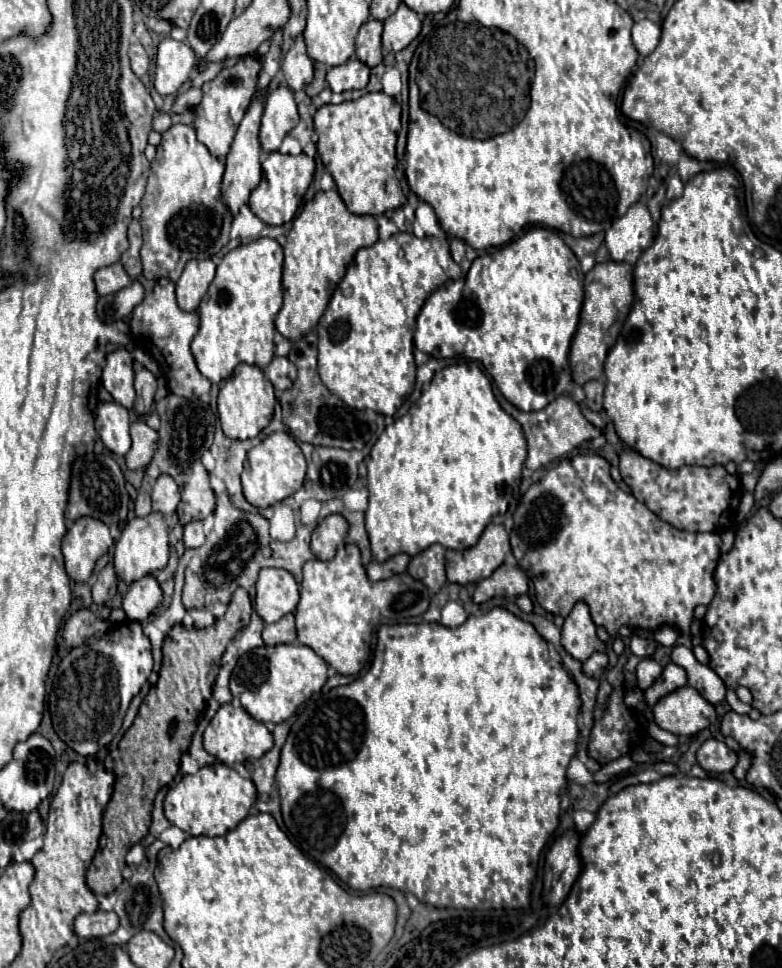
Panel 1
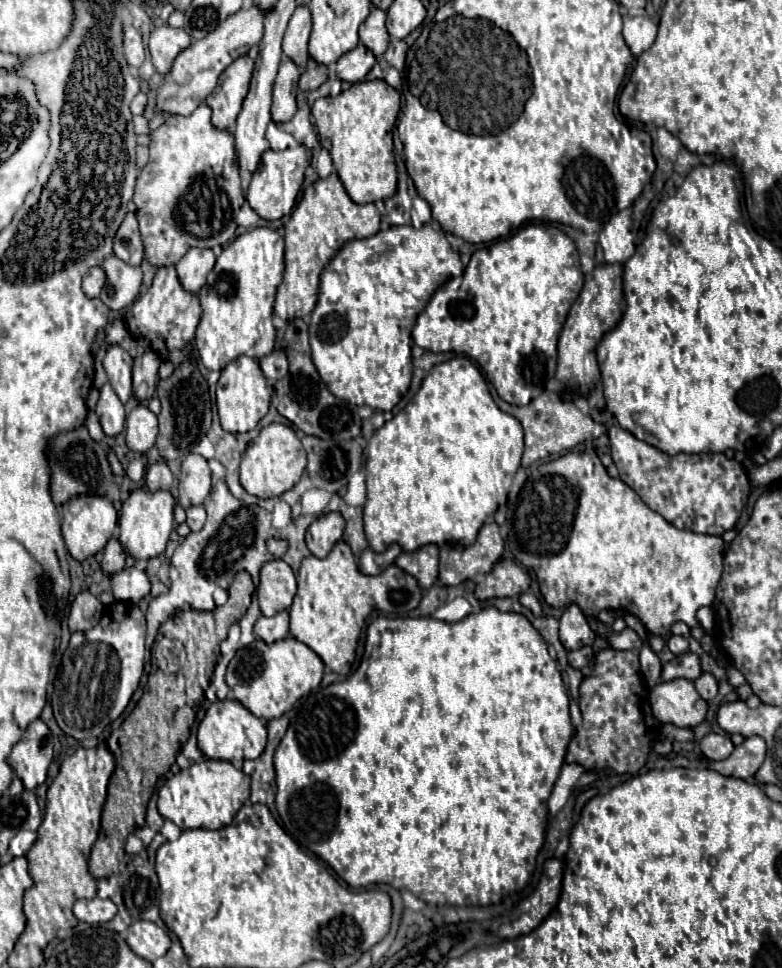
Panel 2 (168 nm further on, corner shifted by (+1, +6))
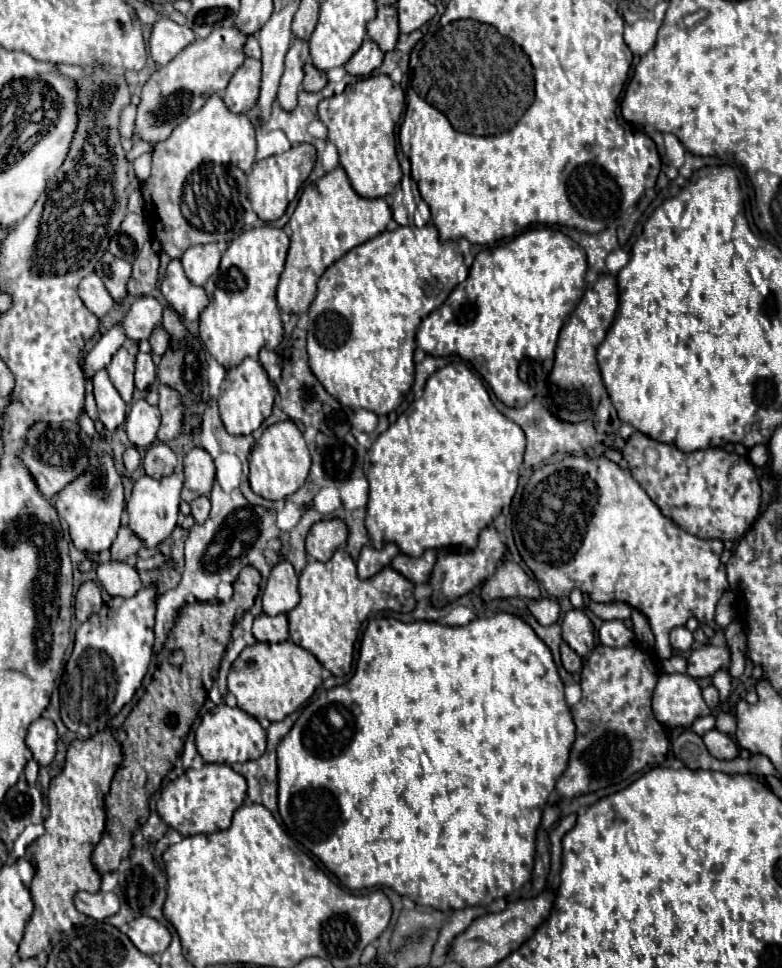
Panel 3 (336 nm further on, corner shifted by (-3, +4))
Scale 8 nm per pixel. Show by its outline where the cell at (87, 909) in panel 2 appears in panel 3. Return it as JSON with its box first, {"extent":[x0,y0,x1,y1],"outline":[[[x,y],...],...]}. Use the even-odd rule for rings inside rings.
{"extent":[75,892,119,920],"outline":[[[77,892],[75,906],[81,914],[85,914],[93,920],[105,920],[119,912],[119,898],[115,894],[107,894],[107,892],[97,892],[97,894]]]}

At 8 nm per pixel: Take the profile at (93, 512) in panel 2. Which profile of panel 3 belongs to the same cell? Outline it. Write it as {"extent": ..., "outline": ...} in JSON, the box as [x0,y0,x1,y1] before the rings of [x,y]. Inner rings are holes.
{"extent":[55,454,125,552],"outline":[[[107,454],[93,458],[89,470],[59,492],[55,508],[59,516],[65,518],[65,522],[69,524],[69,534],[77,550],[81,552],[109,550],[117,536],[121,512],[125,508],[121,476],[113,466],[113,458]]]}

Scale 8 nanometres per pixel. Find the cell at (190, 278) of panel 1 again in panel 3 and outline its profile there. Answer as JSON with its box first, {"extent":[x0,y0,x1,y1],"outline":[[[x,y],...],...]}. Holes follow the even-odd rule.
{"extent":[181,244,221,286],"outline":[[[217,244],[191,246],[181,258],[185,276],[197,286],[205,286],[207,278],[213,272],[217,272],[219,262],[221,262],[221,252],[217,250]]]}

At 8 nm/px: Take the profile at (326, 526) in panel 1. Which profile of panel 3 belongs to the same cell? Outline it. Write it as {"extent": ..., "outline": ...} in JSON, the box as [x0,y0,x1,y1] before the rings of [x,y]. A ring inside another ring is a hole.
{"extent":[305,518,347,562],"outline":[[[341,518],[321,520],[311,526],[305,546],[307,554],[319,562],[325,562],[333,556],[333,552],[347,542],[347,526]]]}

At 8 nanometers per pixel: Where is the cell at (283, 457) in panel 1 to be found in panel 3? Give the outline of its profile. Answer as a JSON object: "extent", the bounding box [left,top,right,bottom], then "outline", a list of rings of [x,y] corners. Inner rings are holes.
{"extent":[249,420,311,500],"outline":[[[291,420],[277,422],[277,424],[265,428],[263,436],[251,450],[249,484],[255,494],[259,494],[267,500],[283,500],[303,486],[303,482],[309,474],[309,468],[311,468],[311,456],[309,456],[307,444],[305,444],[299,428]]]}

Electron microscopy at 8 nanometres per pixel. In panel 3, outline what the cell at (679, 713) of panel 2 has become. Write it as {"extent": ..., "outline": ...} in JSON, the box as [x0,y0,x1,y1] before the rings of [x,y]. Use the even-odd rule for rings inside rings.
{"extent":[653,674,711,726],"outline":[[[661,674],[653,694],[655,718],[669,726],[689,726],[697,718],[711,714],[701,696],[699,684],[687,674]]]}

